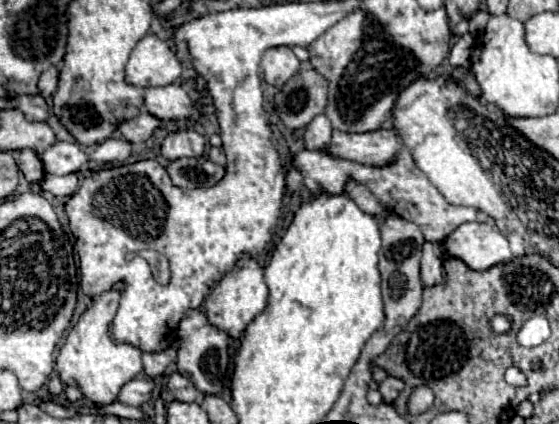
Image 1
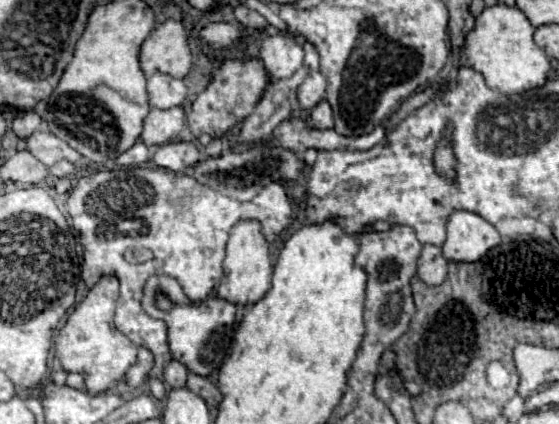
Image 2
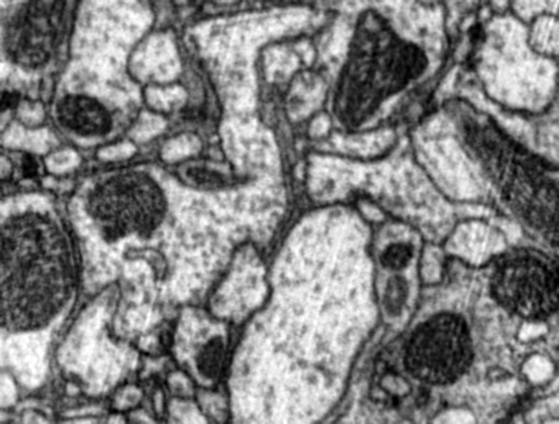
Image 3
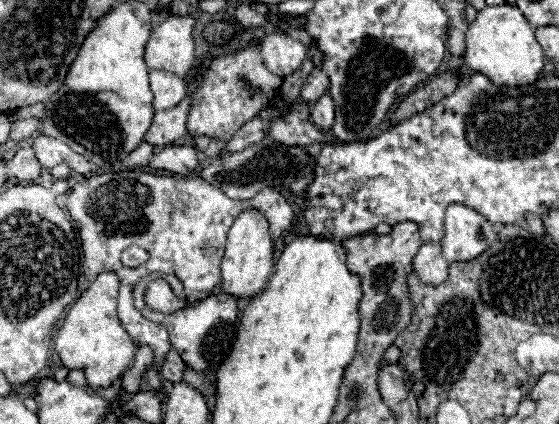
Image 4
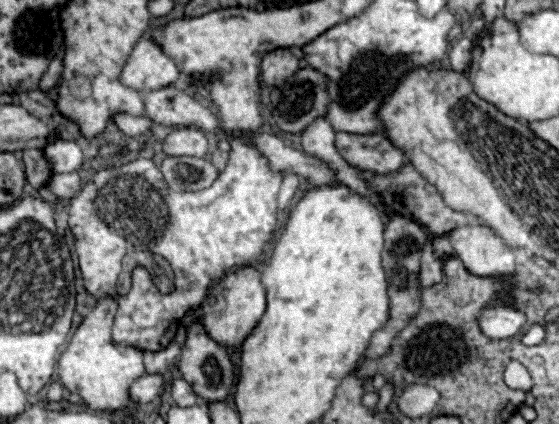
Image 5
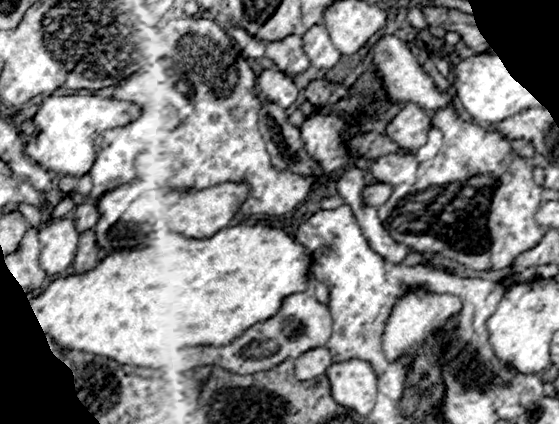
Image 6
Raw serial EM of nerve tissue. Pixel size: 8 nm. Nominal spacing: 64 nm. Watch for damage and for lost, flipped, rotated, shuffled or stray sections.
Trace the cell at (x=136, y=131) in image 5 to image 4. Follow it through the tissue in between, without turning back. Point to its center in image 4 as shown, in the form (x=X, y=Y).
(x=168, y=126)

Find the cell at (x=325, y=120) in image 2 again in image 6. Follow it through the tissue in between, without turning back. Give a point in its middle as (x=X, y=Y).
(x=377, y=194)

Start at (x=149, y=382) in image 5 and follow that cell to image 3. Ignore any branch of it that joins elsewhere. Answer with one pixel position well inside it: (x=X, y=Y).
(x=129, y=396)

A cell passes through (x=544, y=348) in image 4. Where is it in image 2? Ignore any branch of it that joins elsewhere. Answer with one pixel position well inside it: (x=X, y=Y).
(x=538, y=366)

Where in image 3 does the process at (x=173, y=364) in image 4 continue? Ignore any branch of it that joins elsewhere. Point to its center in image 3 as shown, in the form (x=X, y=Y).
(x=179, y=384)

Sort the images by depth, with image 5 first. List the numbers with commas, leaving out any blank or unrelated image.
5, 1, 3, 6, 2, 4

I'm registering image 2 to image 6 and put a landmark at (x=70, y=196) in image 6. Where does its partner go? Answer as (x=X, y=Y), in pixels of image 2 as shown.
(x=151, y=381)

